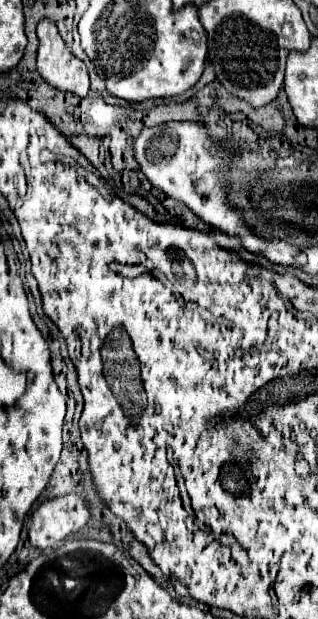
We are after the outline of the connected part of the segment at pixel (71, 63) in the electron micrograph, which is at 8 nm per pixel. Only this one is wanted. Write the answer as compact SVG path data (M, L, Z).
M44 18L38 24L38 72L40 76L60 88L64 92L72 92L76 96L88 96L90 92L90 76L88 68L82 60L78 60L62 36L58 34L58 26L54 20Z

